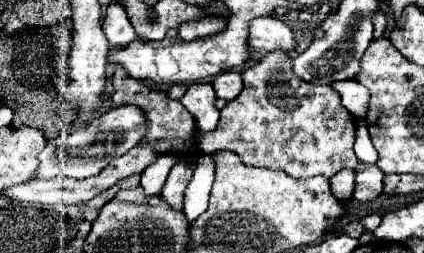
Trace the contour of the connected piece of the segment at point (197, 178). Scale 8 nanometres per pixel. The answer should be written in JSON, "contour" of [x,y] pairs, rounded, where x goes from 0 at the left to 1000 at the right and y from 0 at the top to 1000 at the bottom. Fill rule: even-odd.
{"contour":[[[474,613],[460,660],[460,692],[434,763],[432,838],[446,874],[460,874],[488,830],[502,700],[507,700],[502,613]]]}

